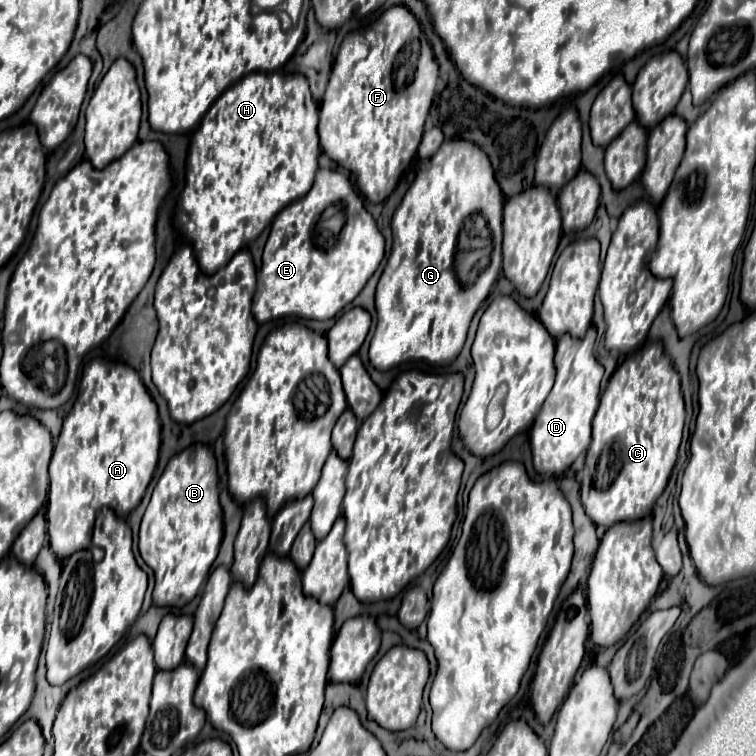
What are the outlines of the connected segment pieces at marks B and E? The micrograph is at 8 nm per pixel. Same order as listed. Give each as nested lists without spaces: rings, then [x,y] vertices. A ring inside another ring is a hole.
[[[194,444],[166,464],[140,524],[138,548],[156,576],[156,606],[184,606],[198,594],[222,542],[222,520],[216,458],[208,446]]]
[[[320,168],[316,172],[310,192],[302,200],[288,204],[272,222],[270,236],[264,246],[258,288],[252,302],[252,314],[260,324],[282,316],[328,320],[358,296],[358,292],[364,288],[368,278],[376,272],[382,258],[384,258],[384,238],[376,228],[374,218],[366,212],[362,200],[354,192],[348,176],[332,168]],[[332,204],[336,204],[338,210],[342,208],[342,216],[344,216],[342,226],[338,230],[334,230],[336,228],[334,216],[324,214]]]

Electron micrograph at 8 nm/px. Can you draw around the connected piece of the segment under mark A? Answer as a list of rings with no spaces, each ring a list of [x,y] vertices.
[[[95,359],[84,366],[82,378],[78,384],[78,396],[64,420],[62,432],[54,446],[52,462],[48,472],[50,485],[46,504],[46,520],[50,548],[56,556],[64,558],[76,550],[90,546],[92,526],[96,512],[102,506],[112,508],[118,516],[130,514],[138,502],[142,500],[146,486],[152,480],[156,462],[158,462],[158,448],[160,448],[160,422],[158,422],[158,408],[150,396],[138,372],[128,364],[106,362]]]

